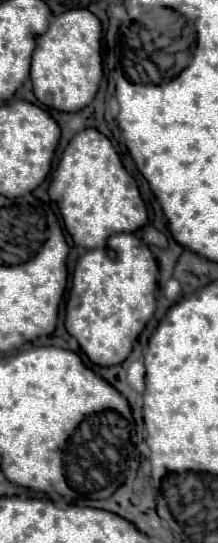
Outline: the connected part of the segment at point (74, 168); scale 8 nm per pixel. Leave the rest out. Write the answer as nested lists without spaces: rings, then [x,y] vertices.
[[[86,129],[72,137],[62,153],[48,195],[56,201],[72,241],[84,249],[104,247],[112,233],[134,233],[148,219],[136,181],[122,167],[108,137],[96,129]]]

